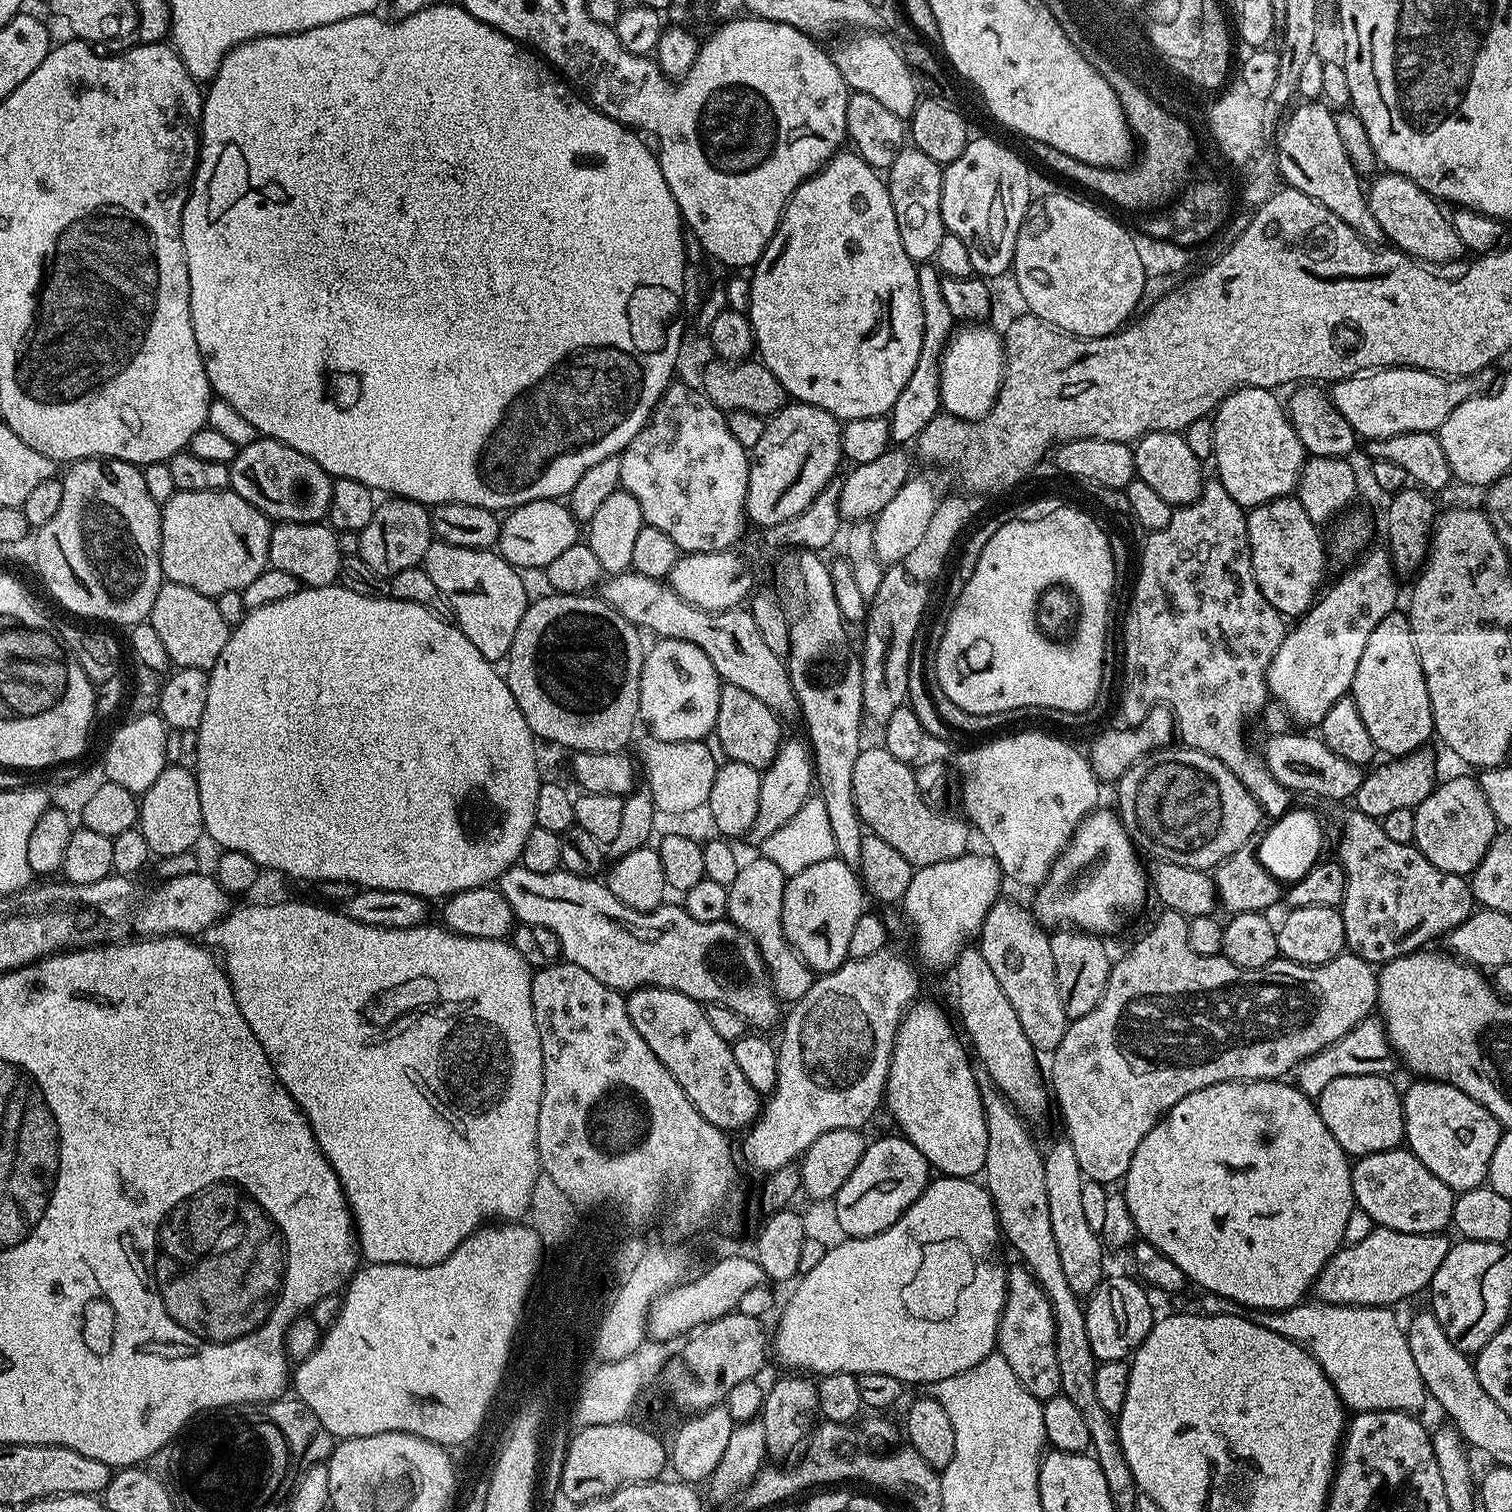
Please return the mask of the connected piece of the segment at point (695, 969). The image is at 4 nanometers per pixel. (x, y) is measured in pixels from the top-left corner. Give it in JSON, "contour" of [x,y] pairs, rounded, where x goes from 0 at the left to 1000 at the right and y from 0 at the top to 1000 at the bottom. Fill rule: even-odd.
{"contour":[[[339,573],[331,579],[329,587],[332,592],[335,594],[335,597],[337,597],[339,600],[339,605],[343,610],[355,611],[356,612],[361,612],[361,615],[366,615],[366,618],[369,618],[369,623],[372,634],[375,637],[380,639],[385,639],[385,642],[388,642],[388,644],[393,644],[393,647],[396,647],[396,649],[398,649],[401,652],[408,655],[417,655],[419,653],[442,653],[448,657],[454,657],[457,661],[462,661],[466,665],[477,664],[482,666],[483,668],[487,669],[491,673],[495,679],[500,681],[508,681],[505,680],[511,680],[517,677],[517,675],[517,662],[513,657],[512,649],[505,638],[504,631],[501,628],[501,626],[497,620],[494,619],[488,612],[485,611],[483,608],[479,607],[475,610],[459,610],[459,607],[456,607],[456,604],[452,599],[447,601],[444,597],[440,597],[436,601],[430,602],[429,603],[423,603],[417,599],[414,599],[411,597],[409,597],[409,594],[406,594],[406,591],[403,591],[401,584],[399,581],[392,581],[390,579],[383,579],[382,578],[377,578],[372,575],[364,577],[364,578],[353,578],[351,575],[348,575],[346,573]]]}

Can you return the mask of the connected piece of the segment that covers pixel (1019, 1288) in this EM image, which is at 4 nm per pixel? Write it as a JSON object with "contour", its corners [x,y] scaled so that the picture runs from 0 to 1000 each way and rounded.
{"contour":[[[677,837],[667,838],[667,855],[659,880],[658,894],[665,898],[668,906],[671,906],[673,914],[688,927],[702,923],[700,909],[700,896],[697,893],[697,866],[694,858],[687,851],[682,841]]]}

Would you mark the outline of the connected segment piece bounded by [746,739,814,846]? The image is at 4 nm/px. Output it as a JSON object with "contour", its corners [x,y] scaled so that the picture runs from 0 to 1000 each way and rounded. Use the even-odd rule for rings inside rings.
{"contour":[[[519,489],[516,493],[515,499],[511,506],[507,509],[507,515],[503,515],[501,522],[501,538],[499,541],[499,546],[495,550],[494,558],[504,560],[509,552],[513,551],[517,546],[520,546],[528,536],[534,530],[538,524],[538,503],[535,493],[531,489]]]}

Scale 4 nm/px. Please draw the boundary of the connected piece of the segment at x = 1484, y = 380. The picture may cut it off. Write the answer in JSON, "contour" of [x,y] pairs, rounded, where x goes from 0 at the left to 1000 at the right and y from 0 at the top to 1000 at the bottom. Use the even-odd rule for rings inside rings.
{"contour":[[[911,243],[899,249],[894,249],[892,251],[883,252],[880,255],[880,261],[881,268],[885,271],[885,274],[888,274],[888,276],[890,276],[890,279],[893,279],[897,289],[903,292],[916,291],[931,286],[950,286],[954,279],[956,279],[958,274],[964,269],[967,269],[967,266],[970,266],[973,262],[983,260],[990,253],[991,249],[988,247],[987,243],[981,243],[974,249],[959,249],[940,243]]]}

